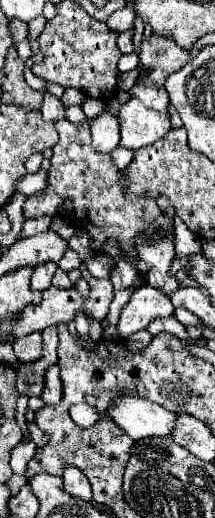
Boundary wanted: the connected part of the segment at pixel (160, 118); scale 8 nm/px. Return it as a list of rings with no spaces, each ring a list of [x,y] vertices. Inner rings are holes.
[[[151,35],[151,39],[143,39],[141,55],[139,55],[139,67],[141,67],[139,83],[129,91],[131,101],[119,107],[119,125],[121,125],[119,147],[135,151],[135,149],[153,145],[155,141],[159,141],[169,133],[171,129],[169,111],[167,111],[169,97],[167,97],[167,91],[163,91],[163,83],[173,71],[181,69],[187,61],[189,61],[189,51],[179,49],[171,39],[165,39],[159,35]]]

